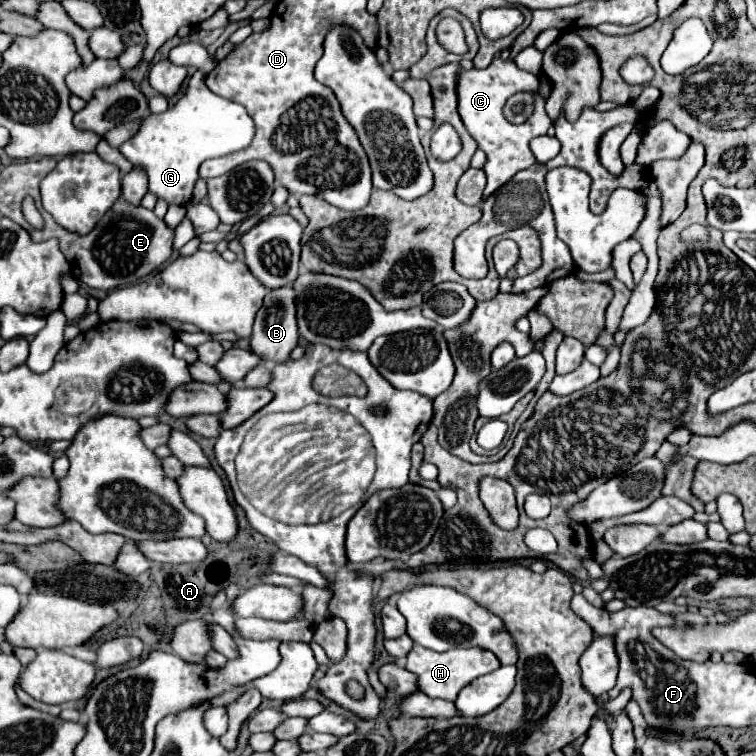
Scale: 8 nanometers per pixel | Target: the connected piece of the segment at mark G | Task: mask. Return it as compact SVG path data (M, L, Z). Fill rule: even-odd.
M200 70L188 82L186 94L166 112L152 114L144 120L138 134L120 146L120 152L138 166L148 170L148 190L168 204L186 206L192 200L192 188L198 180L198 168L204 160L220 158L250 146L256 126L244 106L212 94L204 84Z

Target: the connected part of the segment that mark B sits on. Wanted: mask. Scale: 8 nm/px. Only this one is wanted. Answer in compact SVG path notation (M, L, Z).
M282 286L270 290L264 298L262 308L256 314L254 332L252 332L252 350L262 356L266 362L284 362L292 348L298 344L298 322L296 322L296 292L292 286Z

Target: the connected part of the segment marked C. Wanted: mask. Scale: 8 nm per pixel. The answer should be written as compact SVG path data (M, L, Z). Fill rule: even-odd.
M494 58L494 62L484 70L474 68L474 70L466 70L460 74L460 80L458 80L460 118L462 118L468 134L478 142L478 148L484 150L488 156L488 162L484 166L484 172L488 176L488 184L484 188L484 198L494 194L518 170L526 170L532 164L536 164L536 158L530 150L530 140L536 136L544 136L548 132L548 128L552 126L552 120L544 110L544 100L536 98L536 110L522 126L510 124L504 118L502 108L504 108L506 100L512 96L512 86L514 86L514 92L530 92L530 90L538 90L538 84L540 84L540 78L536 74L516 68L516 64L512 60L500 60L500 58Z

